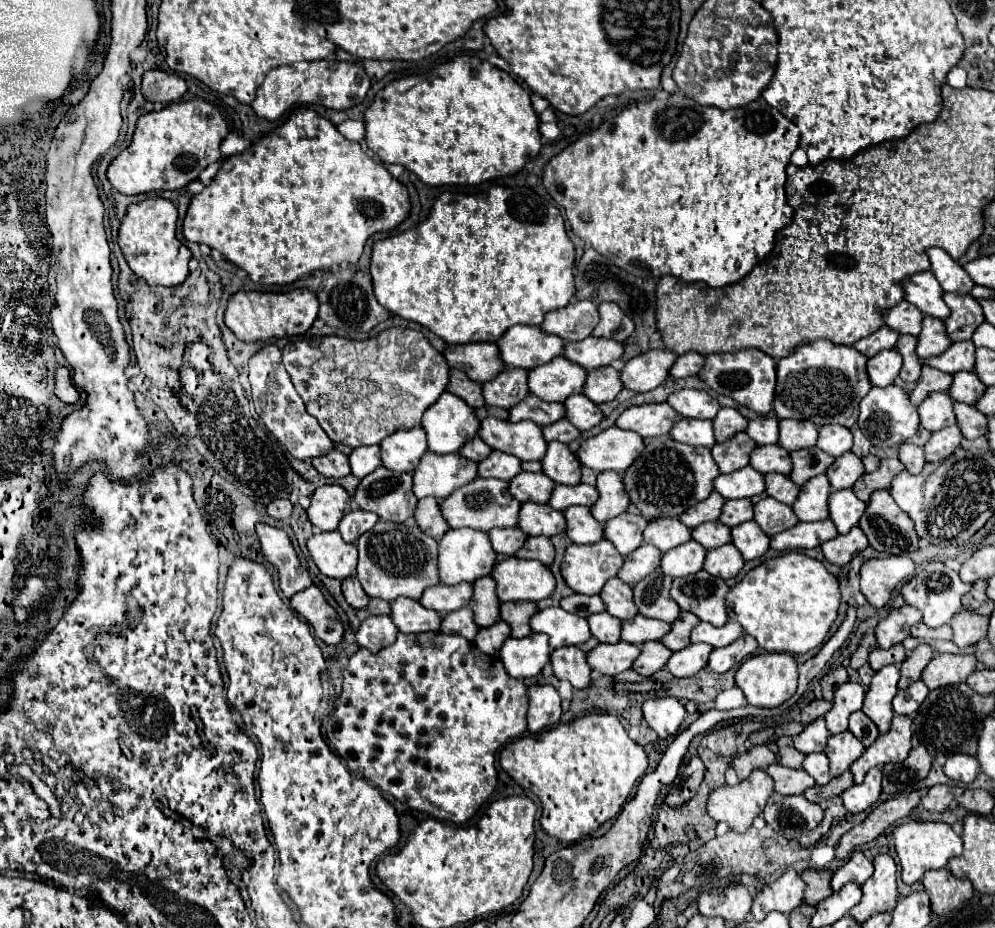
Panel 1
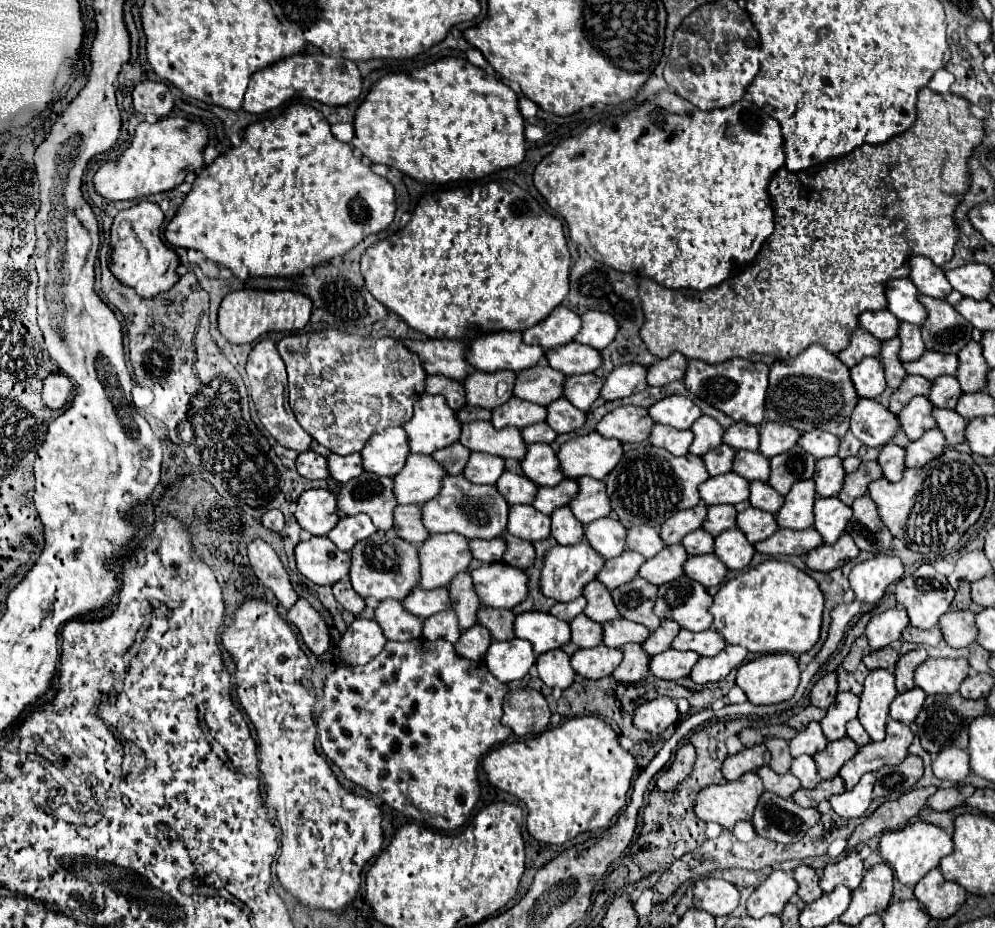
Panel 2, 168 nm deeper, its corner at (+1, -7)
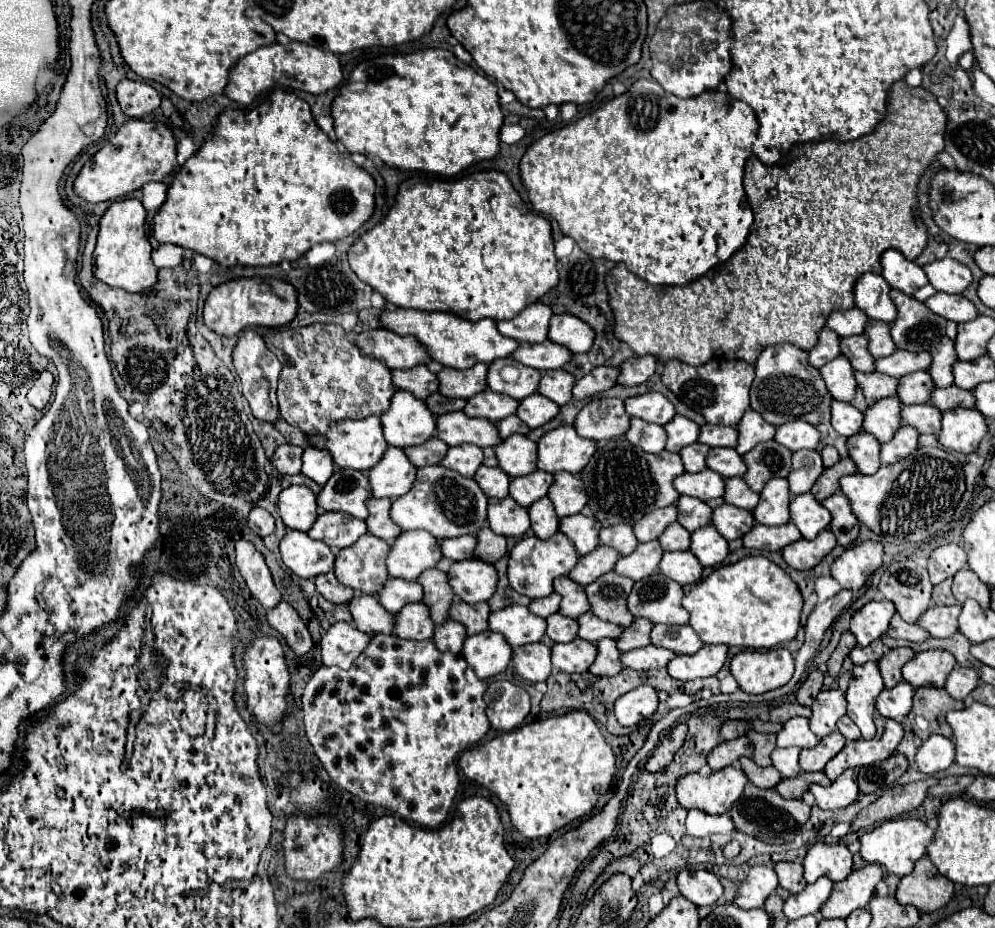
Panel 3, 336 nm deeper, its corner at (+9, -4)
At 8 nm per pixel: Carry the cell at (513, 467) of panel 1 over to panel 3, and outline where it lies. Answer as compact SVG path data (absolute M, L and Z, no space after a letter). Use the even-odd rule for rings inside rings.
M458 445L458 447L450 447L444 455L444 459L440 461L440 465L458 471L460 475L472 477L474 471L482 465L482 449L474 447L474 445Z

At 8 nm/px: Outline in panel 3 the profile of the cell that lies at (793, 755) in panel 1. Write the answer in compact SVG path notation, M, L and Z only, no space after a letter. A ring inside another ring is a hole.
M754 729L746 731L748 739L754 743L754 763L768 767L770 765L770 751L774 751L776 747L776 735L766 735L766 733L758 733Z

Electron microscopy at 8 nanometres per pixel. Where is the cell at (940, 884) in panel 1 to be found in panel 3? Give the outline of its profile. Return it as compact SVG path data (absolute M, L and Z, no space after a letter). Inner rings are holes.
M922 857L914 865L914 871L902 877L896 901L900 905L914 905L918 911L936 911L950 901L952 893L954 883L940 875L928 857Z

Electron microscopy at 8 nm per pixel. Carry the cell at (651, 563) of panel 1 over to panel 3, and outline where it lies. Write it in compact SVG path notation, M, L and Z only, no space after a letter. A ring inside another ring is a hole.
M600 545L596 547L594 551L590 551L588 555L582 555L576 563L576 567L568 573L568 577L586 587L588 583L592 583L594 579L598 579L600 575L608 573L614 569L614 563L618 561L618 553L612 549L612 547L606 547L606 545Z

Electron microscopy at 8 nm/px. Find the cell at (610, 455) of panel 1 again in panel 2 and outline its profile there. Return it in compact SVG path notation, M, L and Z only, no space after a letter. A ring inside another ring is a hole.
M598 432L578 436L560 446L558 458L566 478L590 476L604 480L622 460L624 448L620 440L602 438Z

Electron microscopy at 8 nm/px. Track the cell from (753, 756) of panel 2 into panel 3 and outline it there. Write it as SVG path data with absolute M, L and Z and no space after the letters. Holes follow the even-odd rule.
M742 735L738 739L730 739L714 747L708 755L708 765L712 771L720 771L732 765L734 761L738 761L740 757L752 757L752 753L754 753L754 745L746 735Z

